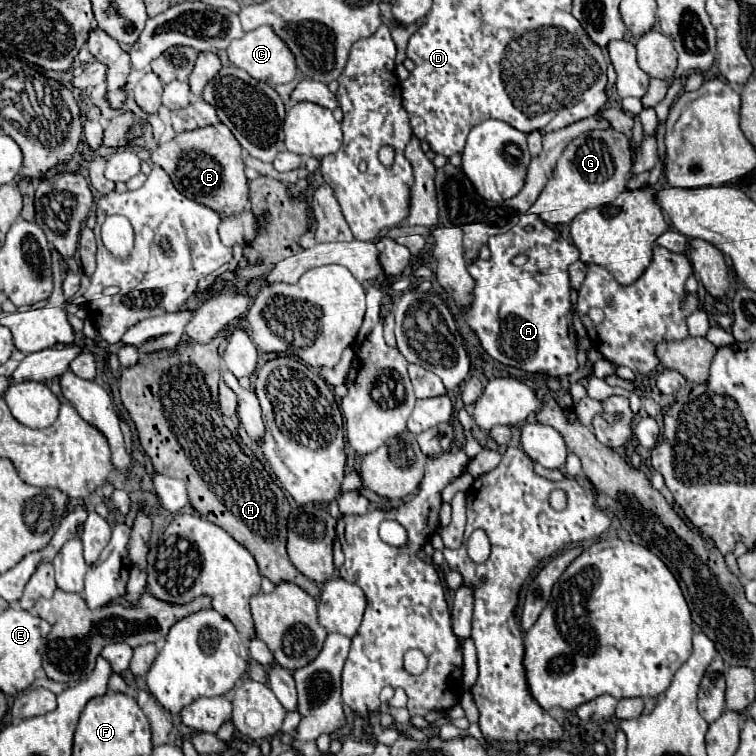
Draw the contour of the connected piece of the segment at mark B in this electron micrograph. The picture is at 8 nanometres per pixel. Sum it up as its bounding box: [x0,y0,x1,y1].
[151,123,249,215]

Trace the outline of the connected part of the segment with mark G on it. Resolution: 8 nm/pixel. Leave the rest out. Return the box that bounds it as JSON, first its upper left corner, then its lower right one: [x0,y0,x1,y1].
[531,129,631,223]

